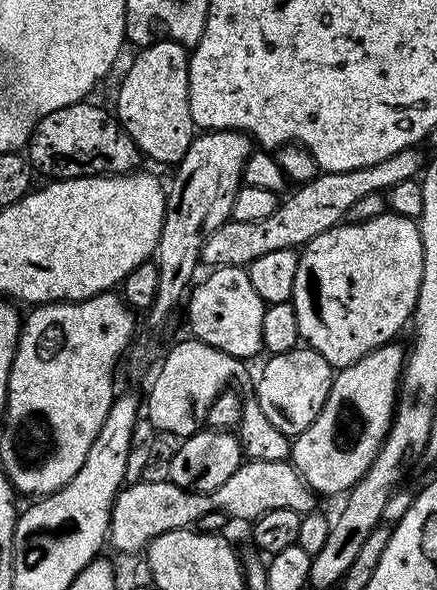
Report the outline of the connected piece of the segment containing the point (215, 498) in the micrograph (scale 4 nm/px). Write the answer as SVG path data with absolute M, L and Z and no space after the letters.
M248 459L246 462L239 465L237 470L233 470L231 477L227 479L221 486L216 488L211 488L210 490L204 490L201 492L186 492L181 486L172 484L170 480L166 478L160 478L160 480L151 480L152 478L144 479L142 482L131 482L126 485L120 491L118 498L115 500L115 505L111 507L111 531L109 533L109 544L110 547L115 547L119 552L139 552L142 553L146 549L147 544L153 538L157 538L157 534L165 534L165 530L177 530L178 528L186 528L188 526L194 525L199 519L205 515L207 512L224 512L228 517L234 518L236 516L239 520L247 520L246 522L255 521L258 516L265 514L269 510L297 510L300 514L306 514L308 512L316 511L317 500L316 493L311 491L311 488L303 481L303 475L295 469L295 465L288 462L286 459L282 460L253 460Z

